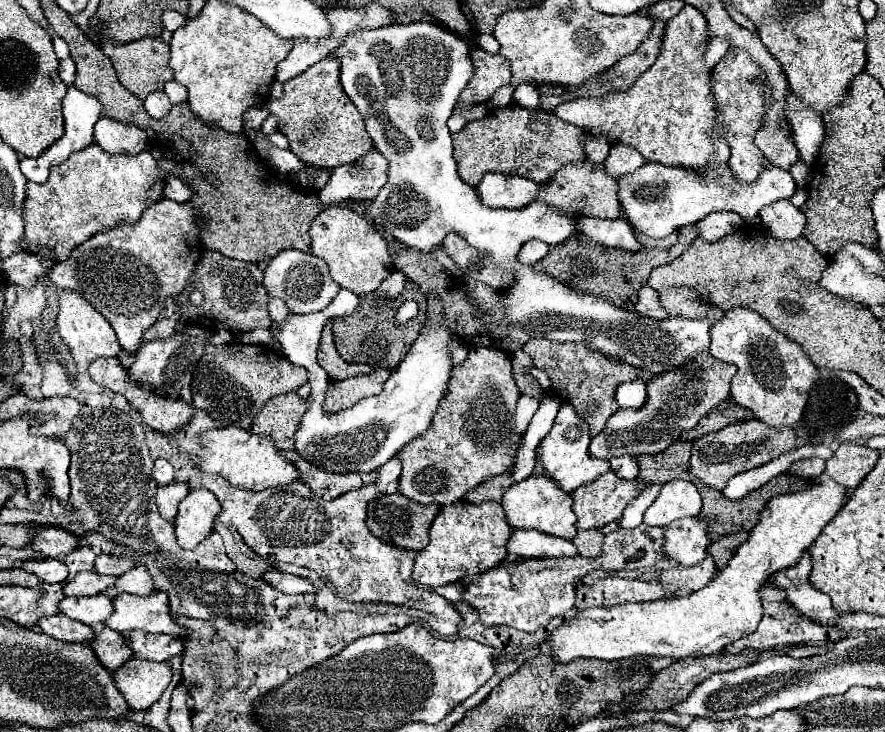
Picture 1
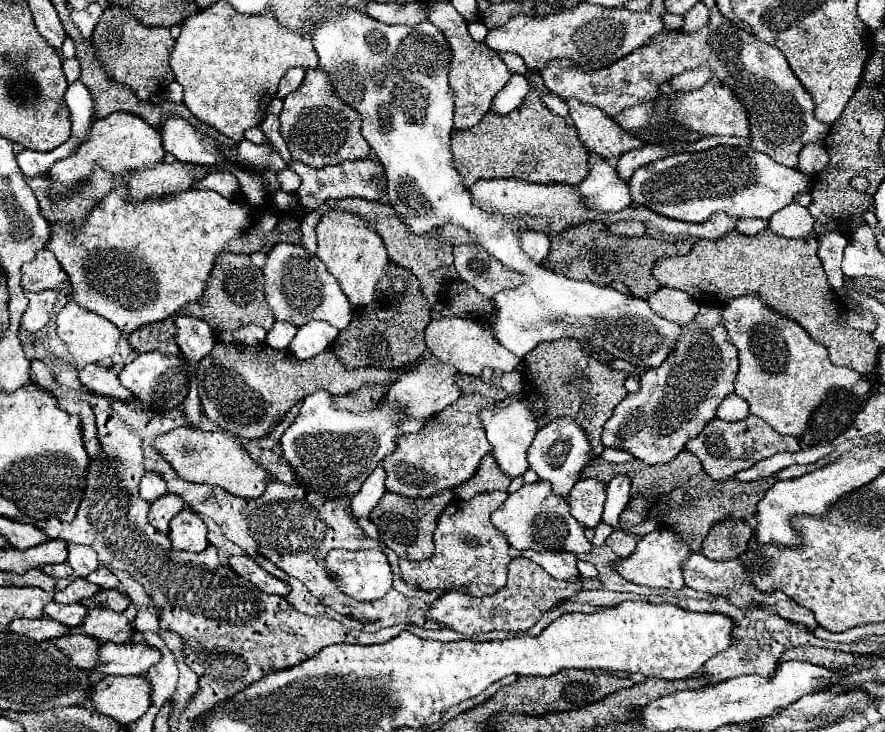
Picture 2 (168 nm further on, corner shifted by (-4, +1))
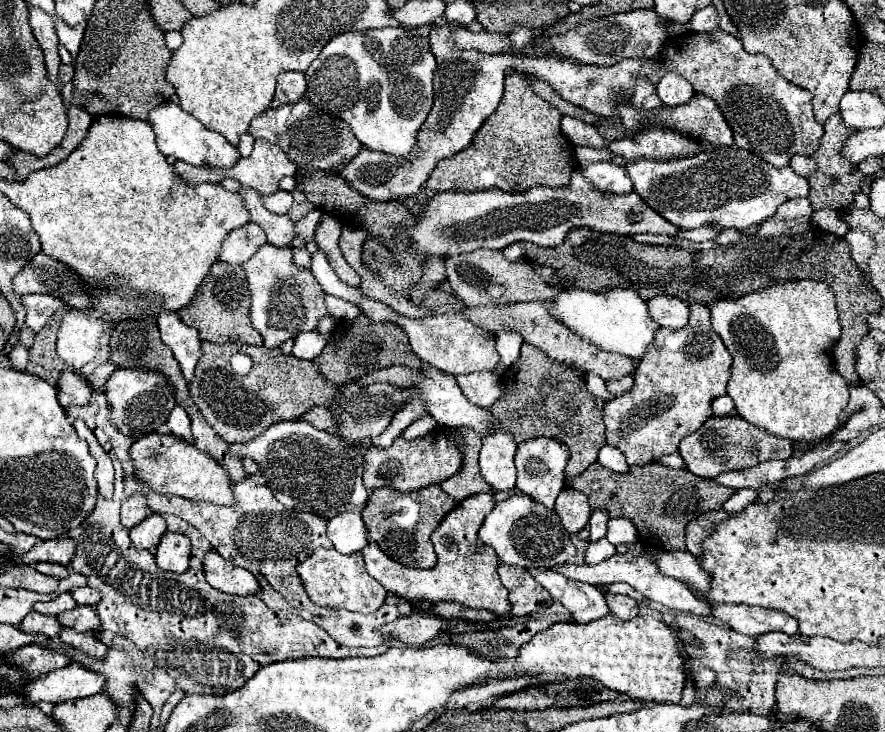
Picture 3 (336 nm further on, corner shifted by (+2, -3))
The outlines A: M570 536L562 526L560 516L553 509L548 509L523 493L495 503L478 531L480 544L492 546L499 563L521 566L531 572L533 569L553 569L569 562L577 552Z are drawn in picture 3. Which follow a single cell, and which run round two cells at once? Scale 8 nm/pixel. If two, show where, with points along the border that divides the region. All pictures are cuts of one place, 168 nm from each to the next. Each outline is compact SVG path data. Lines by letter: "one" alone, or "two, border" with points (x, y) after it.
A: one

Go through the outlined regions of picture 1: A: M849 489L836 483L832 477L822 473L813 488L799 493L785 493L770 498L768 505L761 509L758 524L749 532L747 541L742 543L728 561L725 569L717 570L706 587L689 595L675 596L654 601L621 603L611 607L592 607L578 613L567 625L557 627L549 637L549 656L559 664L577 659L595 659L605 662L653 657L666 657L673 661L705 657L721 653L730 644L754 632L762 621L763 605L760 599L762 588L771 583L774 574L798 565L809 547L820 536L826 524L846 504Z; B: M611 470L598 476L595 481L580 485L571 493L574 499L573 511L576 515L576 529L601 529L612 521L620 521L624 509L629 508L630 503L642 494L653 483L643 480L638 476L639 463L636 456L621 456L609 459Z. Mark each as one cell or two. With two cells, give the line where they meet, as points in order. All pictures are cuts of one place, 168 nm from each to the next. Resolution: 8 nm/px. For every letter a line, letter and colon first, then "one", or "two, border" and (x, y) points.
A: one
B: two, border (611, 470), (622, 479), (637, 476)

